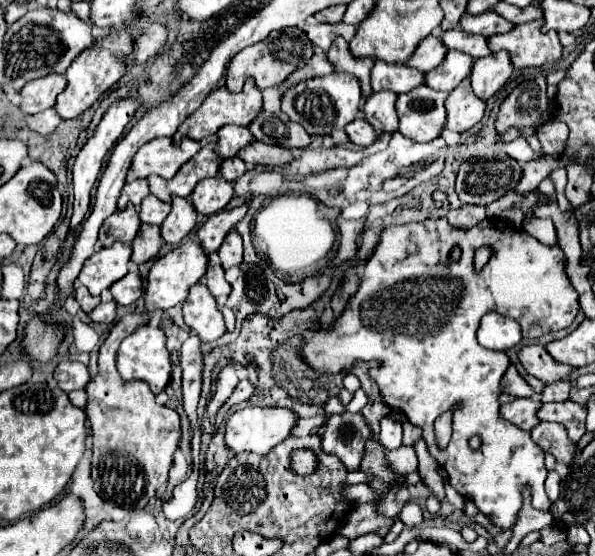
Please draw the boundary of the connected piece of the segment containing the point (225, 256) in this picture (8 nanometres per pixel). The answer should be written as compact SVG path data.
M232 229L228 233L228 239L224 239L224 243L220 245L218 255L220 255L220 261L222 261L224 269L242 263L242 239L240 239L236 229Z

